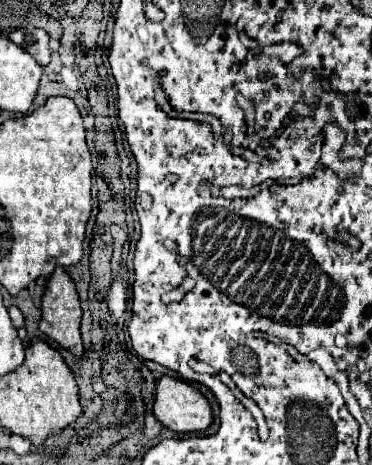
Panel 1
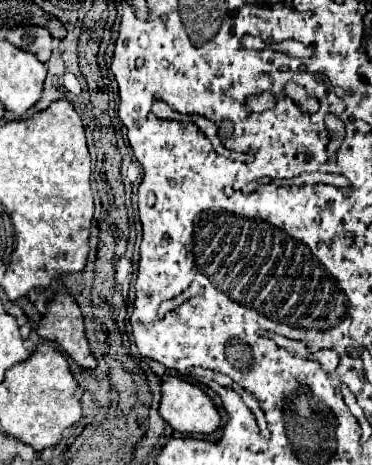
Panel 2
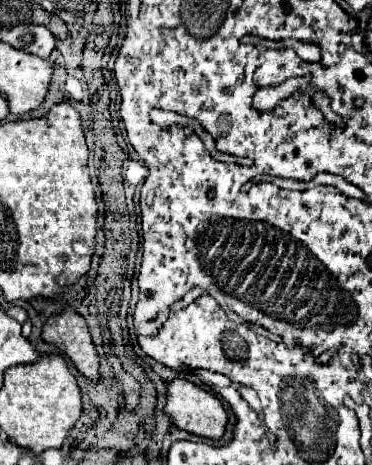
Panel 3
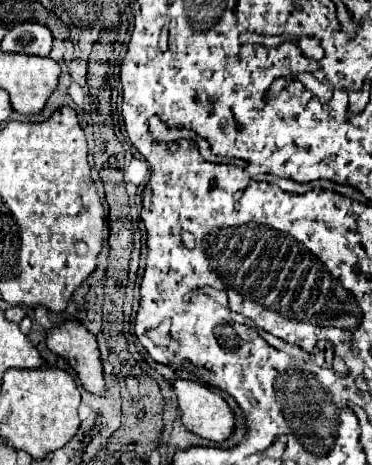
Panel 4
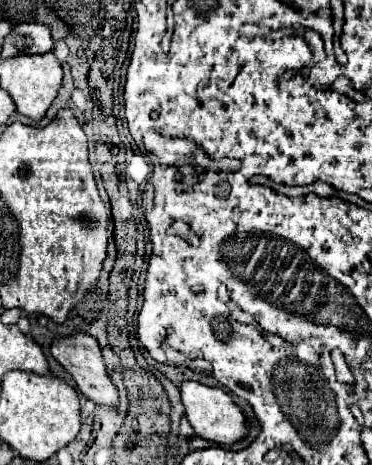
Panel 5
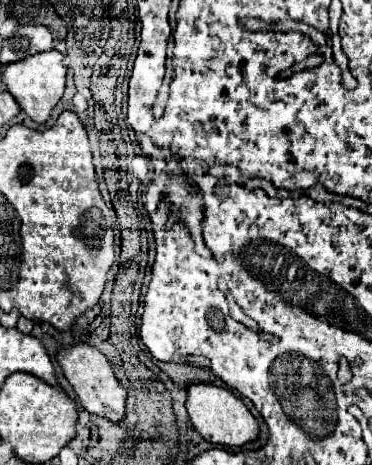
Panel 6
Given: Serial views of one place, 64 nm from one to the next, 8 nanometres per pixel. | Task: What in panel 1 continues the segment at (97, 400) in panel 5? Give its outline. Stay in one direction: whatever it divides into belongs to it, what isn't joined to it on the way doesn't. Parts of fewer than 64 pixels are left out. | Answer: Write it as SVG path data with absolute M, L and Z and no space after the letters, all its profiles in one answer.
M56 268L54 274L48 280L44 298L42 298L42 320L38 324L40 332L58 342L62 348L70 350L74 356L84 356L84 344L80 336L80 320L82 320L82 308L80 308L80 298L76 294L76 286L66 274L64 268Z

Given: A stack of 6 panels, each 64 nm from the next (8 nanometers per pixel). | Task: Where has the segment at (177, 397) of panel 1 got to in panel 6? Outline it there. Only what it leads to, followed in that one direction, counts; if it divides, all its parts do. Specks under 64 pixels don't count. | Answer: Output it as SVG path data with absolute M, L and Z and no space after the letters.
M192 384L188 386L188 402L186 402L190 422L194 430L208 442L220 446L244 446L260 436L260 428L256 418L244 406L244 402L232 394L228 388L220 388L214 384Z

